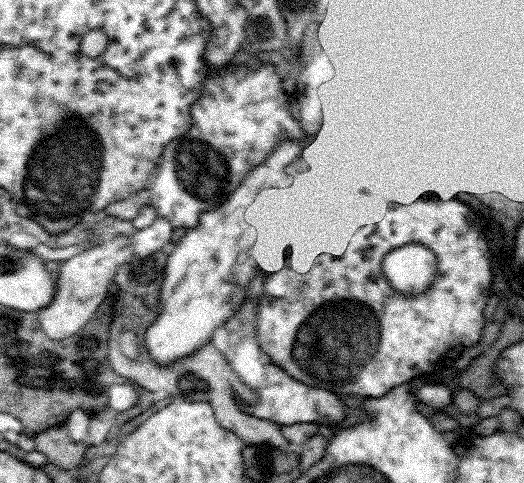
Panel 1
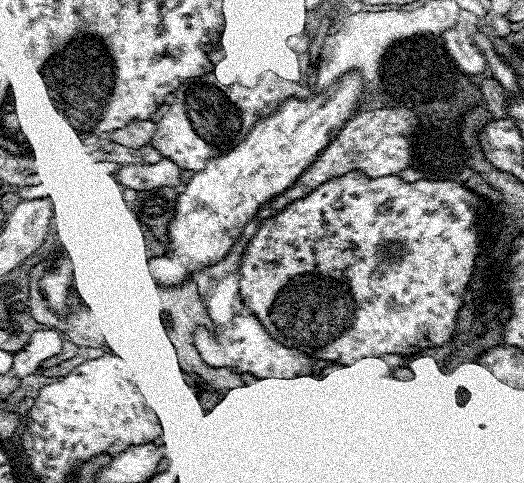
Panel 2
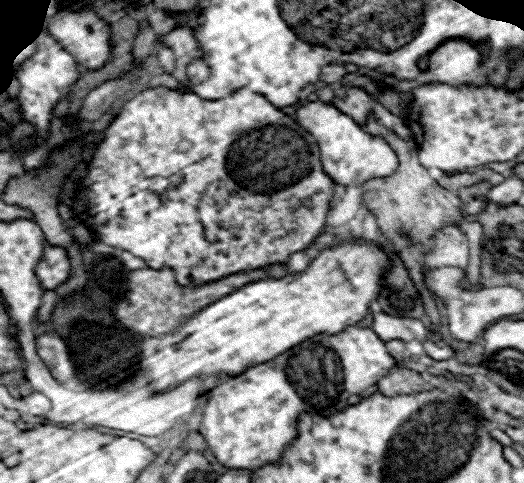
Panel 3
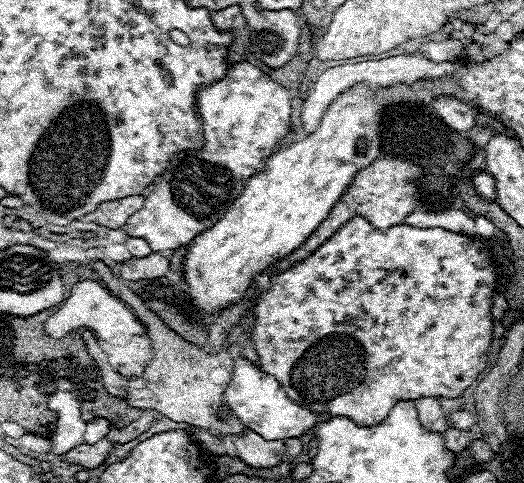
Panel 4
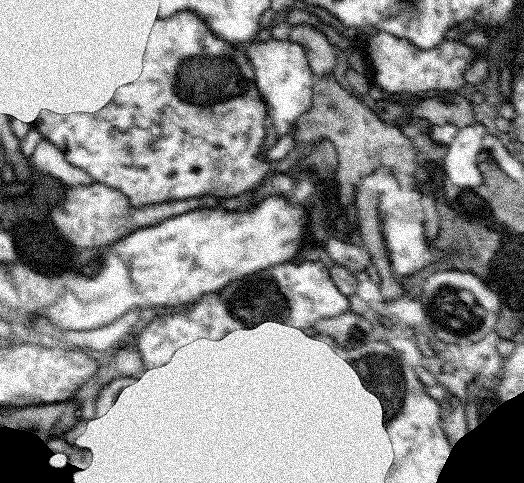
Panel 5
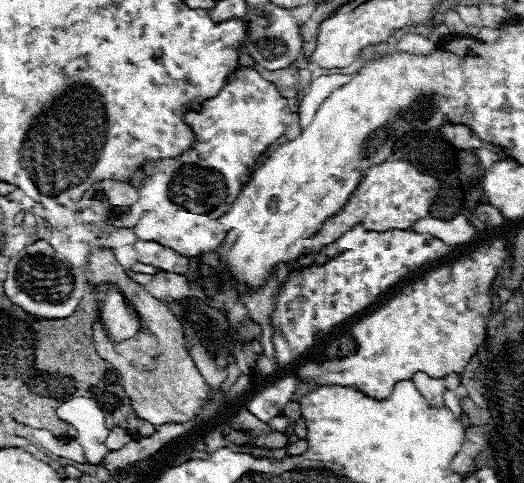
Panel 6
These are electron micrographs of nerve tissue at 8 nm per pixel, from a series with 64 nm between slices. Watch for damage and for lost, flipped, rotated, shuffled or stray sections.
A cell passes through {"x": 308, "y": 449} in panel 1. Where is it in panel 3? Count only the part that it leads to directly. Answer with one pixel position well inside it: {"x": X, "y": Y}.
{"x": 335, "y": 72}

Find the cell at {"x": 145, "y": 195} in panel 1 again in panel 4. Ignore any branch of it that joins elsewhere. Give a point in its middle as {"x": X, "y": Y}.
{"x": 112, "y": 215}

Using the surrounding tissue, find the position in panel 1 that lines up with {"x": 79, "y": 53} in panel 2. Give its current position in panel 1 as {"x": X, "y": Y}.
{"x": 68, "y": 126}

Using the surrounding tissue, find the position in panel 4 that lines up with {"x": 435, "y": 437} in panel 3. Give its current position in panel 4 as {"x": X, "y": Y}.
{"x": 66, "y": 176}

